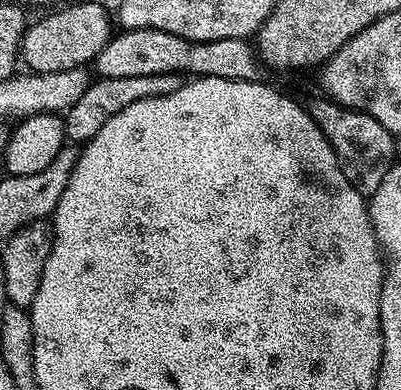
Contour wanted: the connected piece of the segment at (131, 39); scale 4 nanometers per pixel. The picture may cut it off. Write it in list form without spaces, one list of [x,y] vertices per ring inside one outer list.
[[[129,26],[118,31],[103,50],[99,50],[95,61],[96,75],[101,78],[139,78],[140,76],[175,76],[184,74],[189,78],[199,76],[218,76],[228,80],[257,80],[258,57],[255,48],[248,39],[236,40],[235,38],[223,38],[222,40],[198,39],[197,44],[189,44],[185,36],[180,36],[180,31],[170,30],[165,26]]]

